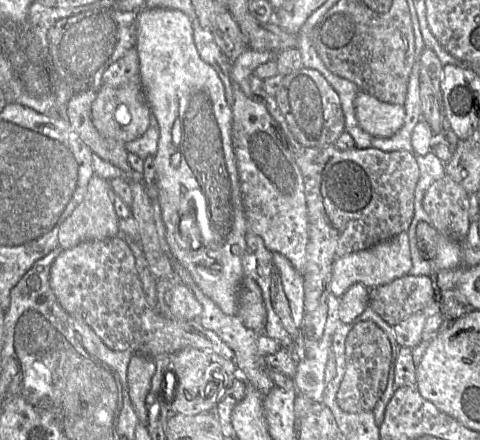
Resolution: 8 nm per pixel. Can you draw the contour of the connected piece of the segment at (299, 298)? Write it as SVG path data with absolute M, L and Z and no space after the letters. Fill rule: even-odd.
M274 253L273 269L282 279L283 289L289 301L291 316L296 327L300 327L305 315L304 277L300 274L285 256Z

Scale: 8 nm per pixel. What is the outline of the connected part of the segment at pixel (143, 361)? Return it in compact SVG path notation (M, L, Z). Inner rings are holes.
M134 354L128 365L130 399L140 421L148 421L147 396L151 390L151 380L155 371L154 359L141 354Z

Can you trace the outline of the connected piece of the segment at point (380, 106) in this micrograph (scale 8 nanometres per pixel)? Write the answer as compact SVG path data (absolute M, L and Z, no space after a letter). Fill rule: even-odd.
M361 90L355 98L355 109L361 128L373 136L390 138L405 122L403 105L382 102Z

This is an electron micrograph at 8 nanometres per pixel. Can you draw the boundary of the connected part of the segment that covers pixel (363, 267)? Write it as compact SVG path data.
M402 232L370 249L346 255L335 260L332 265L330 293L336 298L341 298L355 284L361 284L368 290L372 290L410 274L411 268L412 261L408 234L407 232Z

